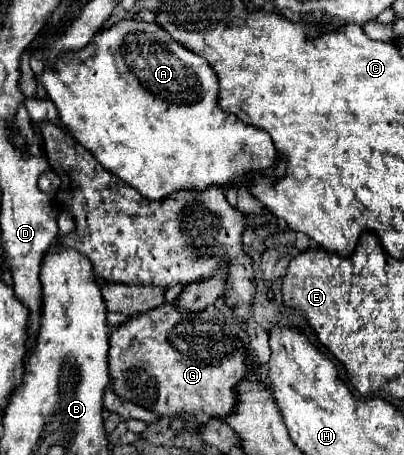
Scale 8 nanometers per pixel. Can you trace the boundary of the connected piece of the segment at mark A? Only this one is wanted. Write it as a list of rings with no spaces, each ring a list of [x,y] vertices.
[[[122,19],[120,23],[112,25],[110,29],[100,31],[82,51],[78,51],[74,55],[66,53],[66,55],[58,57],[56,71],[44,69],[44,73],[40,75],[40,81],[46,87],[48,97],[54,101],[58,115],[60,115],[60,121],[72,131],[72,137],[80,145],[84,145],[104,169],[108,169],[116,177],[124,179],[128,185],[132,185],[148,201],[162,201],[164,197],[170,197],[176,191],[204,191],[210,185],[220,187],[220,189],[232,187],[236,183],[246,185],[250,181],[252,173],[264,173],[266,169],[270,169],[278,161],[276,147],[274,147],[274,143],[266,131],[252,127],[252,125],[246,125],[236,115],[220,109],[220,105],[218,105],[218,77],[216,77],[214,69],[204,61],[204,57],[192,53],[190,49],[186,49],[184,45],[174,41],[162,27],[158,27],[154,23],[136,21],[136,19]]]

